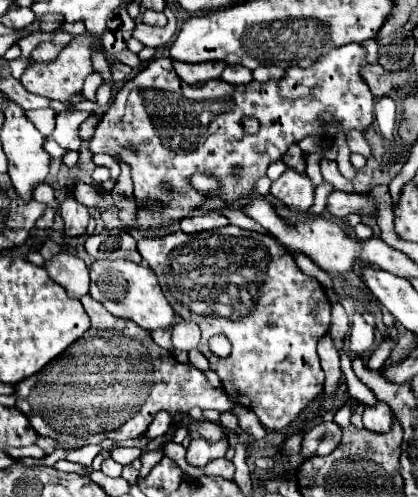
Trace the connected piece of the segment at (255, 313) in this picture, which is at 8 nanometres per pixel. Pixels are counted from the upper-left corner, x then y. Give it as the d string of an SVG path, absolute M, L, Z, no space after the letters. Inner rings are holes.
M228 224L198 234L184 234L178 230L160 238L140 238L138 252L156 272L174 312L182 316L182 320L192 320L200 326L202 340L198 350L220 376L228 398L234 404L250 408L266 430L286 430L298 414L324 392L324 370L316 346L318 340L328 334L332 304L324 286L316 278L306 276L298 268L294 256L274 236ZM216 334L224 334L230 340L230 356L220 358L210 350L208 340Z

